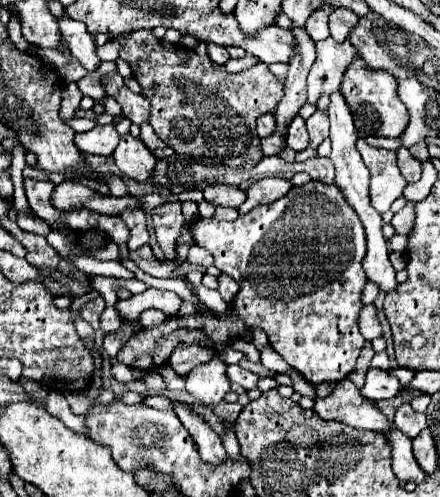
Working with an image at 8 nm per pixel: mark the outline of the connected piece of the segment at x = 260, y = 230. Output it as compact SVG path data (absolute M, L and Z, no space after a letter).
M328 184L328 212L322 212L320 218L312 216L318 210L316 202L318 202L316 192L294 188L284 198L272 204L258 206L252 212L238 216L234 222L218 222L216 218L194 220L190 224L194 244L206 248L214 257L214 265L240 284L240 292L236 294L234 304L228 310L228 316L198 312L190 318L184 316L168 318L158 328L144 328L136 332L128 340L128 344L118 352L116 356L118 362L130 368L154 370L160 364L168 362L172 350L180 342L222 350L230 344L232 338L240 336L242 332L260 328L268 334L270 346L310 384L322 384L322 382L334 384L344 380L354 370L356 358L364 346L364 338L356 328L356 316L362 308L360 294L366 284L366 276L362 270L366 236L360 218L356 216L354 208L344 200L344 194L336 184Z

